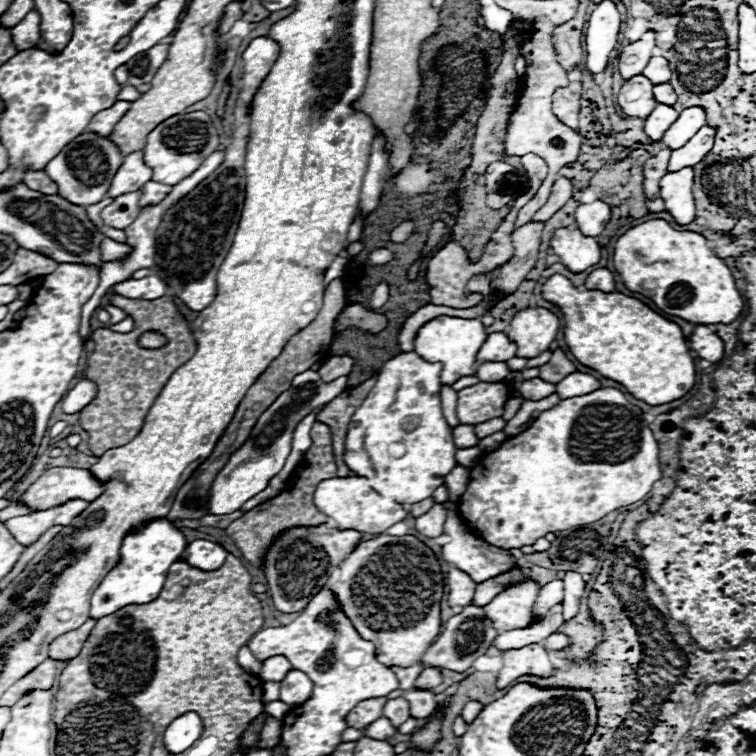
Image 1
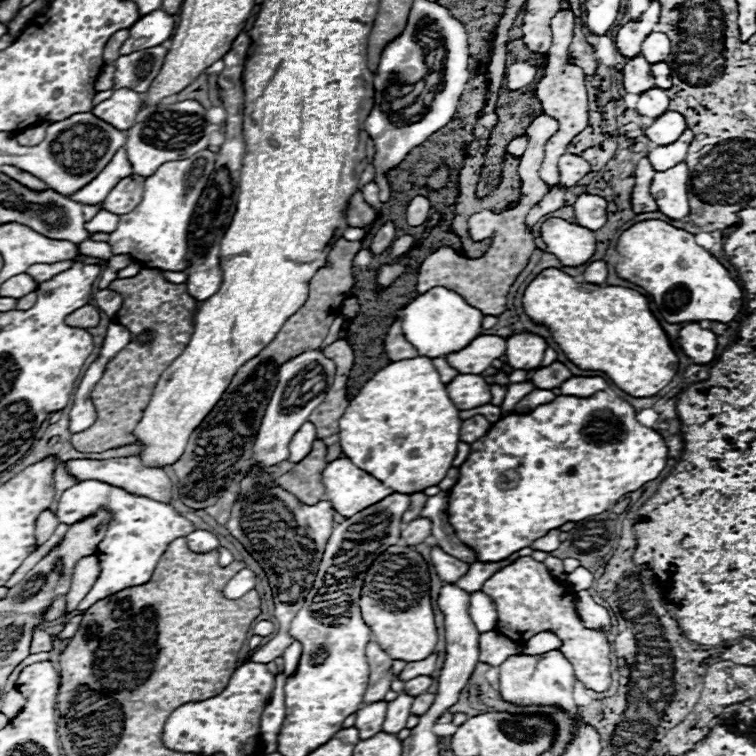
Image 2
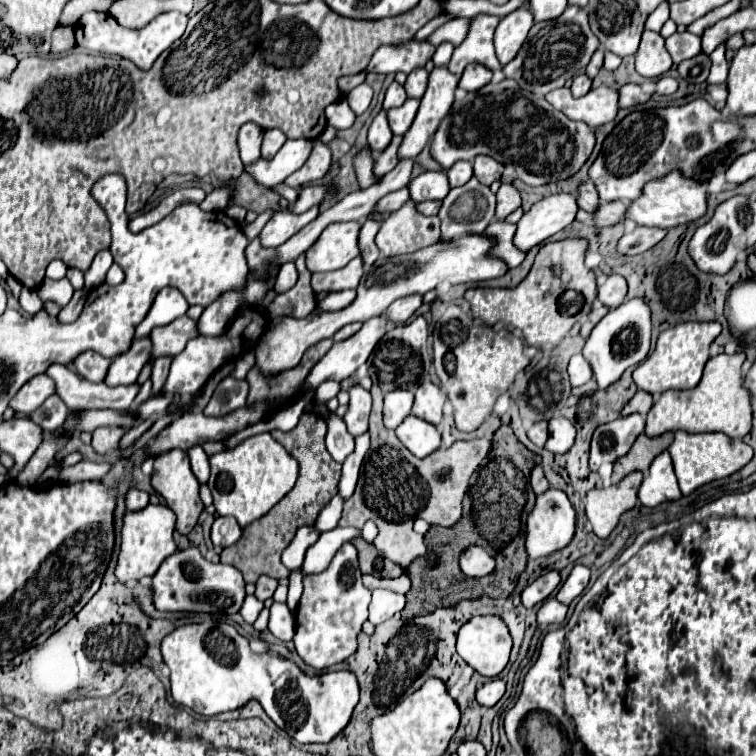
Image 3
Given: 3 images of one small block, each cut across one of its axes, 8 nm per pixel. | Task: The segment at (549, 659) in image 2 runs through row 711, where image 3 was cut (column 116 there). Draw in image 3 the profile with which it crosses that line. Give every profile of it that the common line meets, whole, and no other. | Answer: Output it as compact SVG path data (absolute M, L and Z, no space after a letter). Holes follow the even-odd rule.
M148 504L138 512L126 512L122 520L122 544L116 564L116 578L120 582L140 580L144 576L154 576L160 564L176 552L174 542L176 514L166 504Z

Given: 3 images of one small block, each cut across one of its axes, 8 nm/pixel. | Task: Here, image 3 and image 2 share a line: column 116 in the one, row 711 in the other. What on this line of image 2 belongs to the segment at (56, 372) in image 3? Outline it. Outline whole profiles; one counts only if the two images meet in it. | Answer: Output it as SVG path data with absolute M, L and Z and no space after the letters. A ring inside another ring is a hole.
M400 694L396 700L388 702L388 712L386 712L386 720L384 720L382 732L386 732L386 734L398 734L406 726L406 720L410 716L412 700L414 698L406 696L406 694Z

